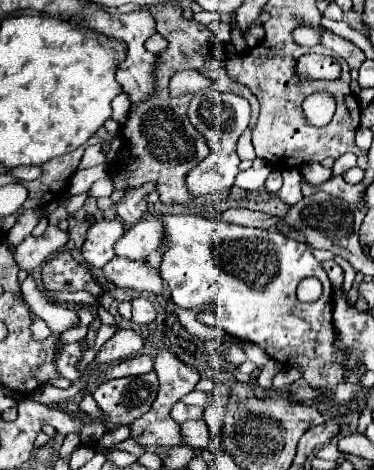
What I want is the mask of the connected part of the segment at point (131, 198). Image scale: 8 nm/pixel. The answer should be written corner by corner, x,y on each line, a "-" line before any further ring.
152,184
142,186
142,188
138,188
138,190
128,190
128,194
126,194
126,196
122,198
122,202
116,206
118,216
122,218
122,222
124,222
128,228
134,226
136,222
140,222
140,220
146,216
148,206
146,206
144,196
146,196
150,190
154,190

